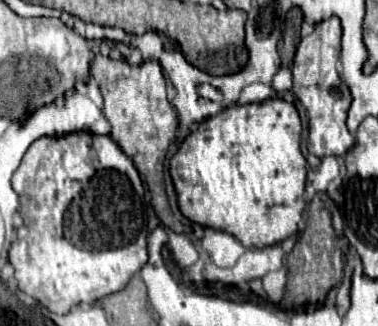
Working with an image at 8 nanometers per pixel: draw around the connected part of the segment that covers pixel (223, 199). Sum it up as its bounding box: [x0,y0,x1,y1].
[171,99,309,247]

